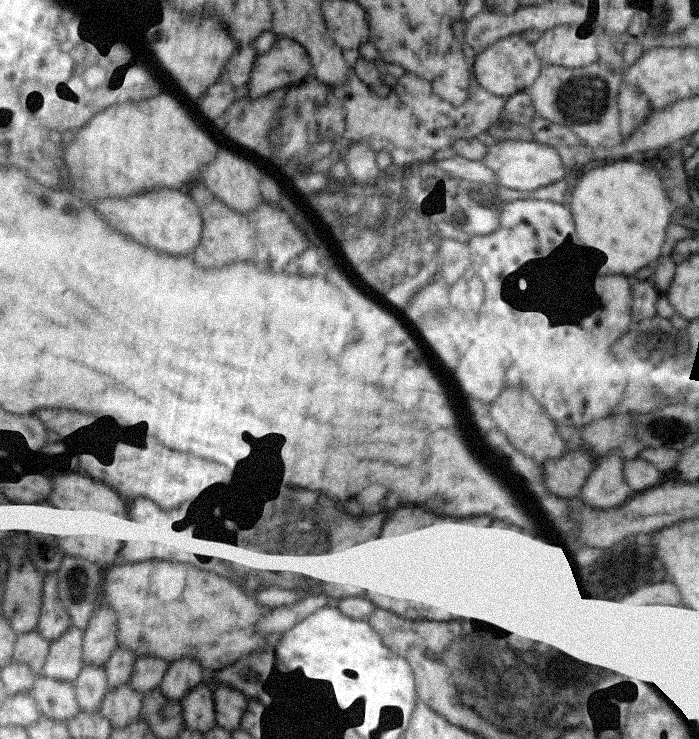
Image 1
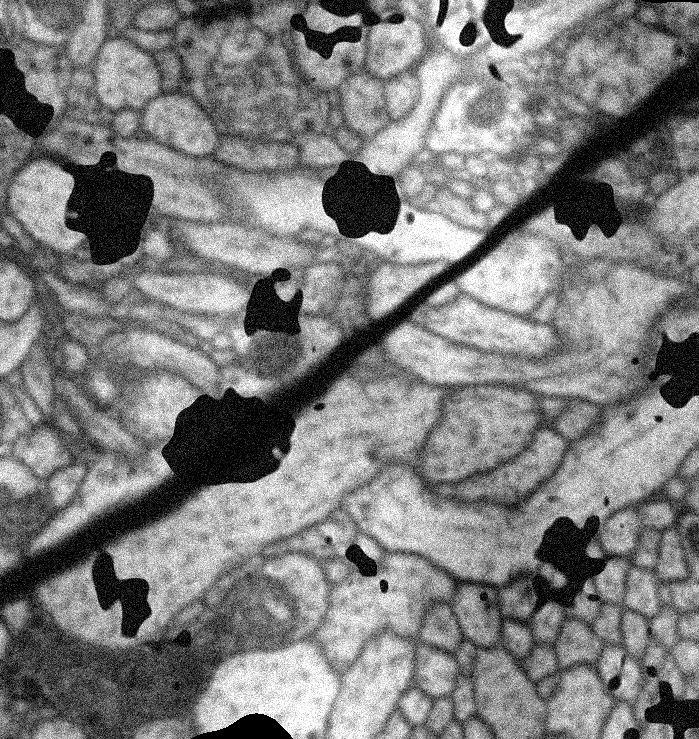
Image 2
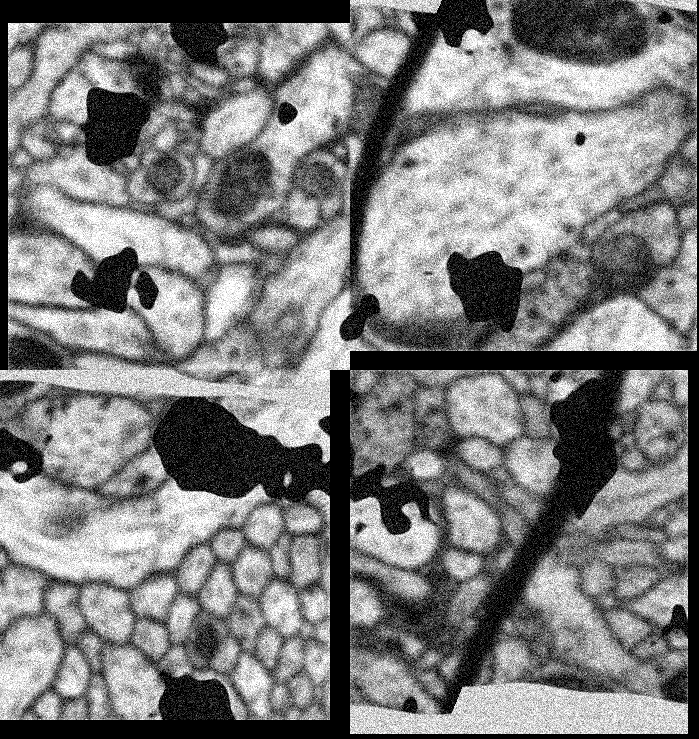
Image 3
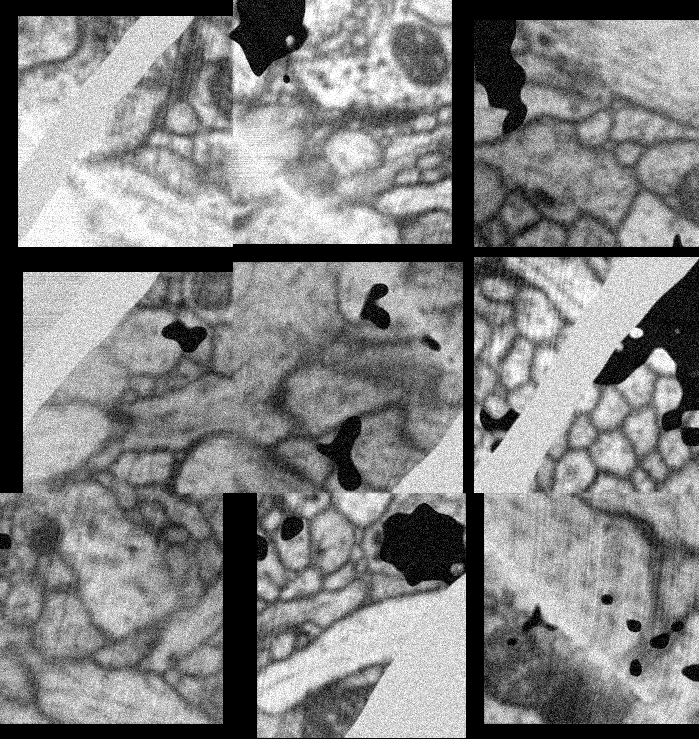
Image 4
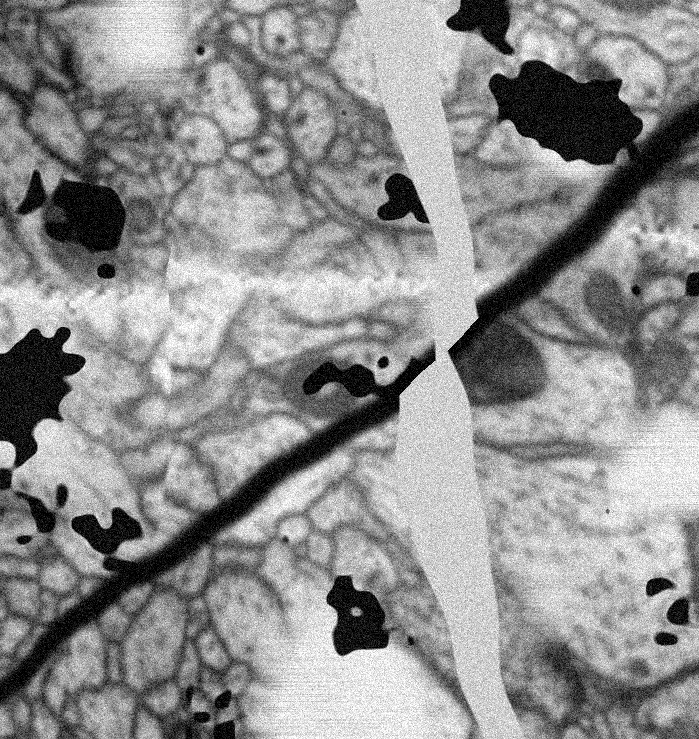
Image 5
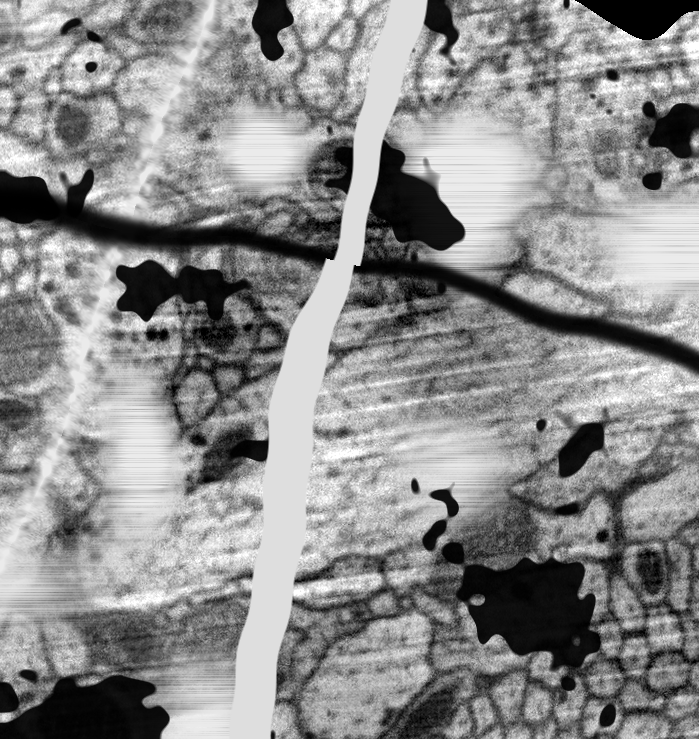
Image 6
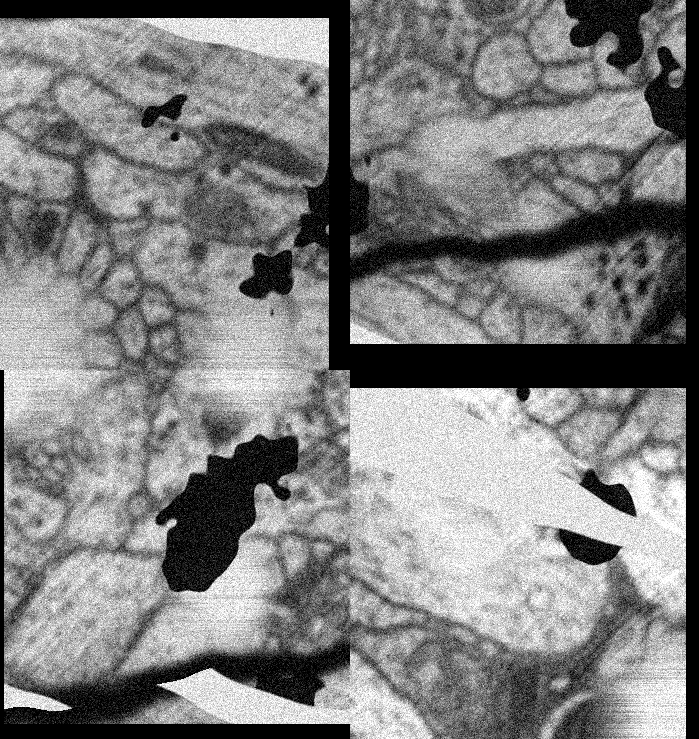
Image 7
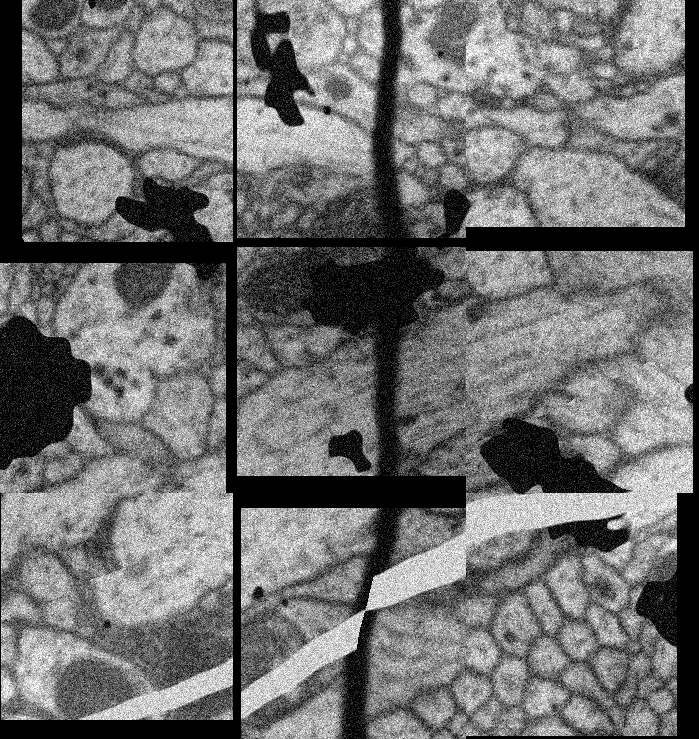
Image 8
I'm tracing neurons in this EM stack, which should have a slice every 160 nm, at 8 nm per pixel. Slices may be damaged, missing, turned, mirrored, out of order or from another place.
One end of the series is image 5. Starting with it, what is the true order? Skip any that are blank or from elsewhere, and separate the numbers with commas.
5, 3, 2, 4, 8, 7, 6, 1

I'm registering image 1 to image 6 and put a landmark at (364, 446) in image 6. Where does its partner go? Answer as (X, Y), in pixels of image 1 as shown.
(401, 396)

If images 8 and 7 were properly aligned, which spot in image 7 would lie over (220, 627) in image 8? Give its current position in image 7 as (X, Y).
(478, 683)

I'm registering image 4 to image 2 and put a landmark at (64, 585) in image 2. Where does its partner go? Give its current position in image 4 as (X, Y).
(645, 611)

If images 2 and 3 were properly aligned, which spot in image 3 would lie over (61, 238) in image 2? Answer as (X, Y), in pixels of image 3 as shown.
(415, 562)

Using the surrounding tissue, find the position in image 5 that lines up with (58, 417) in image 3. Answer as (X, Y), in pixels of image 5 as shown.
(270, 436)

